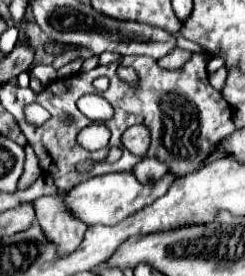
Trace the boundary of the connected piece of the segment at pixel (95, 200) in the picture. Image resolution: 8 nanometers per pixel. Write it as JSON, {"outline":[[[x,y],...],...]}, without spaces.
{"outline":[[[133,172],[103,174],[103,176],[95,176],[91,180],[85,180],[85,182],[77,184],[73,190],[65,192],[63,194],[63,202],[65,202],[65,208],[69,210],[69,214],[75,216],[75,218],[79,218],[87,226],[91,226],[91,224],[115,224],[115,222],[127,218],[129,214],[141,210],[143,206],[151,204],[155,198],[163,196],[167,192],[167,188],[171,186],[173,180],[175,178],[171,174],[165,174],[165,178],[161,178],[157,184],[143,186],[133,176]]]}

